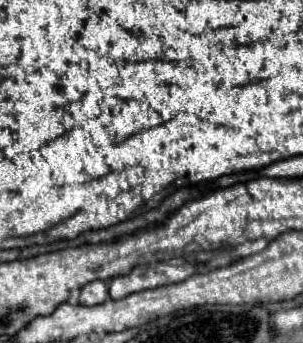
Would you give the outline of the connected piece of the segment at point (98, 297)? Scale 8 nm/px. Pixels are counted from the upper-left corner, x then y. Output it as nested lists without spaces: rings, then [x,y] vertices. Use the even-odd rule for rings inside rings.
[[[91,281],[87,283],[83,289],[81,289],[81,297],[79,297],[79,303],[81,305],[99,305],[103,301],[109,299],[109,291],[107,291],[107,285],[103,281]]]

